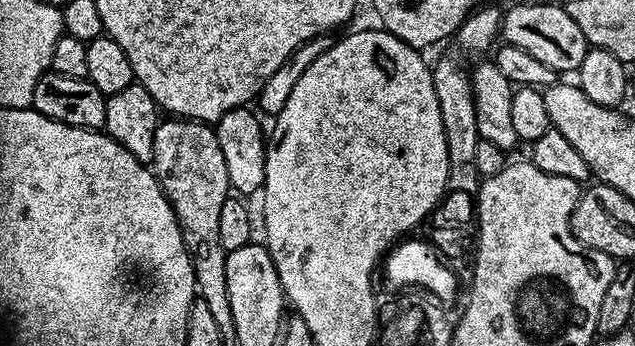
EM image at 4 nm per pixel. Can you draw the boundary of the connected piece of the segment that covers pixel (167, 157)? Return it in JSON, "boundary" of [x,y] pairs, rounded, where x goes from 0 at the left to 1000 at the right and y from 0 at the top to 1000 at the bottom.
{"boundary":[[[258,341],[244,376],[235,480],[260,569],[269,584],[282,659],[288,668],[294,725],[307,760],[312,850],[356,855],[357,723],[348,708],[346,630],[348,592],[354,592],[361,572],[364,526],[337,364],[315,355],[312,344]]]}

